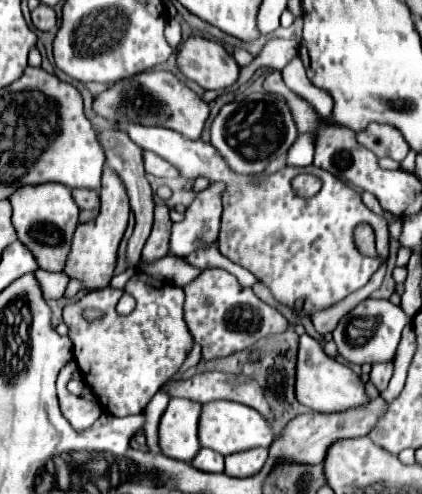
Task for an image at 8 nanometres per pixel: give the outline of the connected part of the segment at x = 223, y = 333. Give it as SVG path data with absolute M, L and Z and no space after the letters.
M221 268L201 270L199 278L183 286L183 292L185 292L183 318L195 342L203 348L205 360L223 358L233 352L245 350L253 346L259 338L283 334L283 330L291 326L289 320L277 308L271 308L265 302L261 302L251 288L239 286L237 278Z

